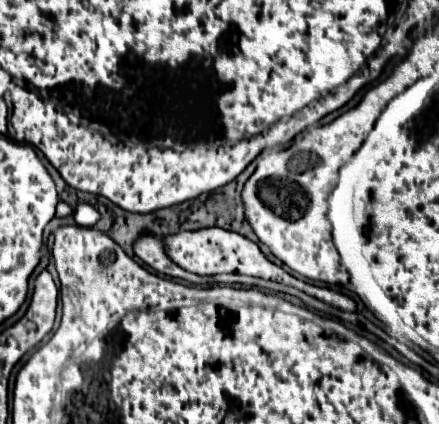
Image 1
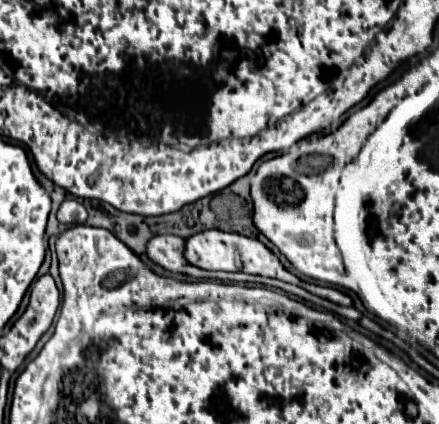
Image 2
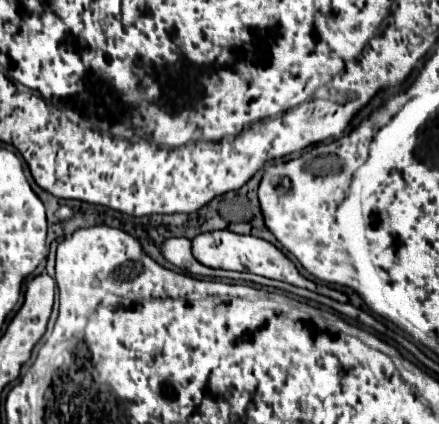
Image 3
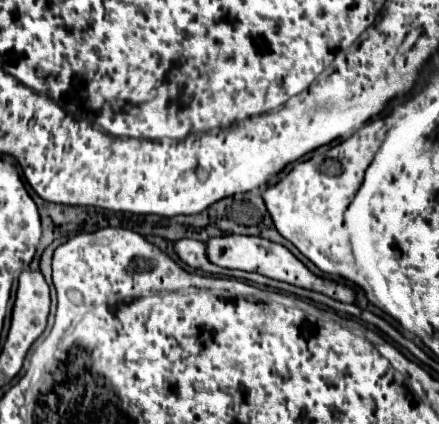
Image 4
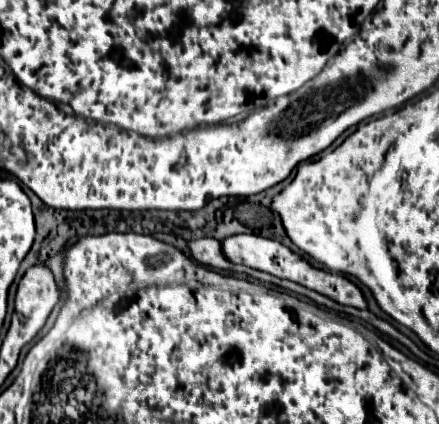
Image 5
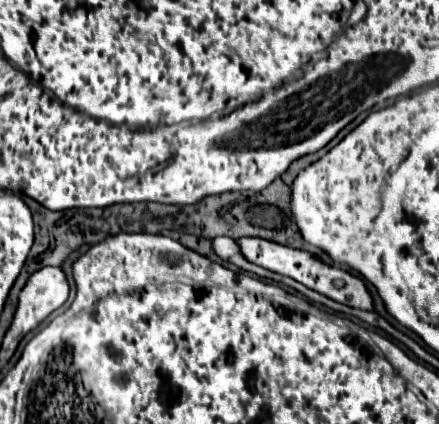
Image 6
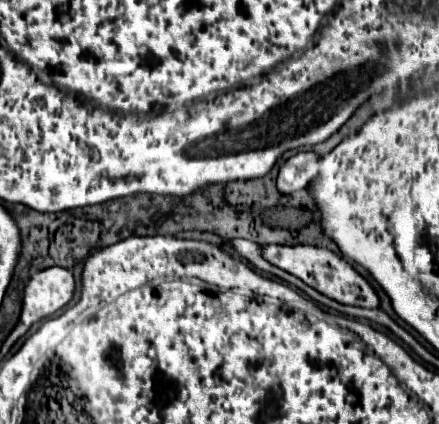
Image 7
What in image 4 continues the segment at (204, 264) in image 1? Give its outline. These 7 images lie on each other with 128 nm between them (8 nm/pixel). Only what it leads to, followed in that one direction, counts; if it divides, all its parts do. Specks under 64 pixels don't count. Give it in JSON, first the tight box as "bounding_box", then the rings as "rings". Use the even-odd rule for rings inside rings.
{"bounding_box":[208,236,356,304],"rings":[[[220,236],[220,238],[212,238],[208,240],[208,258],[224,268],[236,268],[236,270],[246,270],[246,272],[258,272],[264,274],[268,278],[274,280],[282,280],[300,288],[308,288],[308,290],[316,290],[320,294],[326,294],[338,302],[346,302],[346,304],[354,304],[356,294],[350,286],[334,282],[330,278],[320,278],[316,274],[312,274],[288,248],[284,248],[282,244],[274,244],[270,240],[258,238],[258,236]]]}

